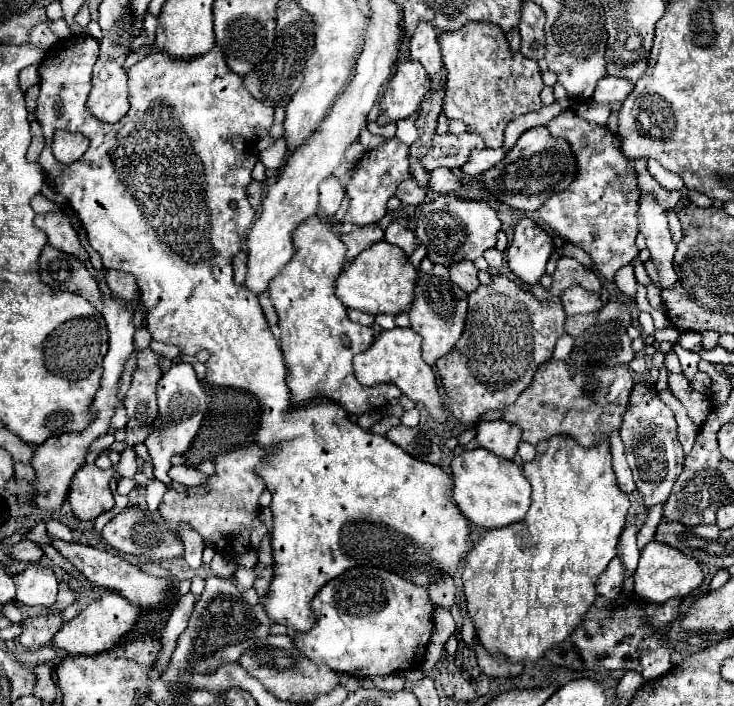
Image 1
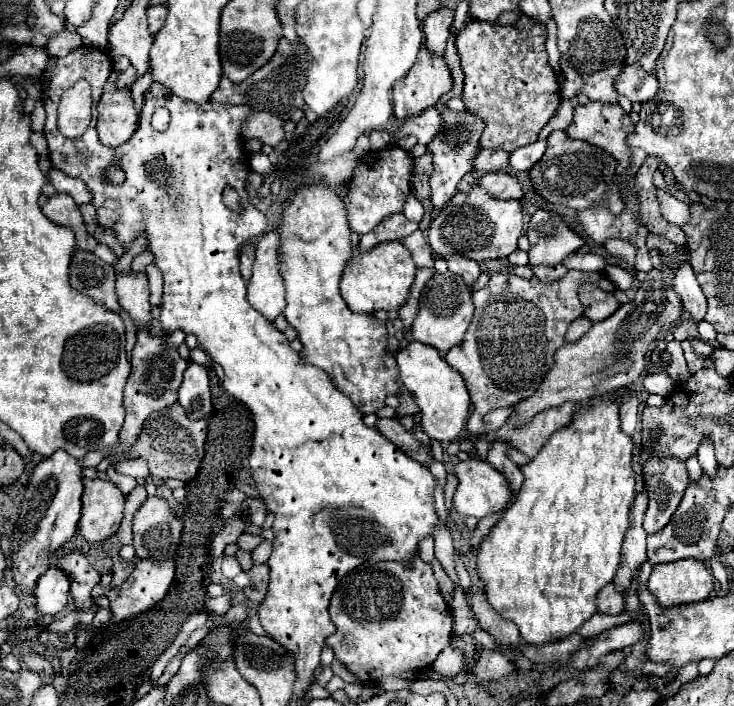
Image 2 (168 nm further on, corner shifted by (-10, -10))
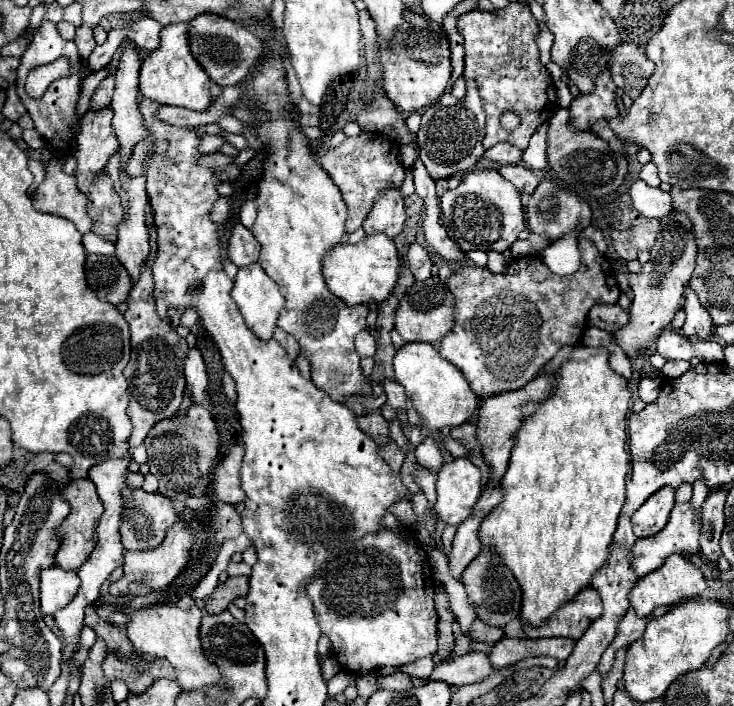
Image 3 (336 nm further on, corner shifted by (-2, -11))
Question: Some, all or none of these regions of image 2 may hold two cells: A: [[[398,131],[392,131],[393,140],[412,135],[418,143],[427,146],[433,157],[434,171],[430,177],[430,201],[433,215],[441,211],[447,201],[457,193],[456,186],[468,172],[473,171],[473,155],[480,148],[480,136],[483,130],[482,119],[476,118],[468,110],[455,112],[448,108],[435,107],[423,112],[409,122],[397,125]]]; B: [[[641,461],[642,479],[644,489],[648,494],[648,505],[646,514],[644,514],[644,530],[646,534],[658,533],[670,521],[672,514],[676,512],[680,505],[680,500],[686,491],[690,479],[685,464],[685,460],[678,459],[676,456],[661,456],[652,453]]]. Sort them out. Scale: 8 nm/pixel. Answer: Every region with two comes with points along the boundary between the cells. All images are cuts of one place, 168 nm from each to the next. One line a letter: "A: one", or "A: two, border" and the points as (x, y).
A: two, border (441, 109), (441, 130), (427, 146)
B: one

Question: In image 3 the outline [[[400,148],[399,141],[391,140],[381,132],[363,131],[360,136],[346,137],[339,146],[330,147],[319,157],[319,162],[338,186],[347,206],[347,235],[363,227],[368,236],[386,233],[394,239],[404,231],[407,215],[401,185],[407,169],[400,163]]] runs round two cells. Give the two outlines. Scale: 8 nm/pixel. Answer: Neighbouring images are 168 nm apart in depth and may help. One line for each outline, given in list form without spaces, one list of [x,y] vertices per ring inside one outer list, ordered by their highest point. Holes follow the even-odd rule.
[[[363,131],[360,136],[346,137],[339,146],[330,147],[328,152],[319,157],[319,162],[338,186],[347,206],[345,222],[347,235],[363,227],[377,195],[387,188],[401,187],[407,169],[400,163],[400,148],[399,141],[391,140],[381,132]]]
[[[401,187],[387,188],[377,195],[363,223],[365,234],[372,236],[376,233],[386,233],[389,238],[394,239],[397,234],[404,231],[404,222],[407,218],[404,200]]]

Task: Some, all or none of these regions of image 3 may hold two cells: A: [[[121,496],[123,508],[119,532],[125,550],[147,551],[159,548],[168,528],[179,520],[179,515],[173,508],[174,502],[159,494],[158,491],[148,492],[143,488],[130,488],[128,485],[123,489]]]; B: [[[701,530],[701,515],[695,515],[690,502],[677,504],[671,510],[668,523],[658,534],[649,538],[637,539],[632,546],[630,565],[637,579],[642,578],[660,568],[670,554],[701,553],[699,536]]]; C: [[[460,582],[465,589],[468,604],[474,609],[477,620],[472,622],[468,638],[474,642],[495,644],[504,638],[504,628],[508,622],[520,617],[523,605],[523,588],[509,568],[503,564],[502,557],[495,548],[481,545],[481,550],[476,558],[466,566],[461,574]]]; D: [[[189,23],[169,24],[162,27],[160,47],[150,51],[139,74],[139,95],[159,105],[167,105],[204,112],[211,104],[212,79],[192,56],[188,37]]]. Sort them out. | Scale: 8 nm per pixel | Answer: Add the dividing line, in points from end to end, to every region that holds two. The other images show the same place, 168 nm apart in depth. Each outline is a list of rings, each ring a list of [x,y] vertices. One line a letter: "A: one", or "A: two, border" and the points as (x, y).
A: one
B: one
C: two, border (477, 619), (481, 619), (493, 626), (502, 627)
D: one

